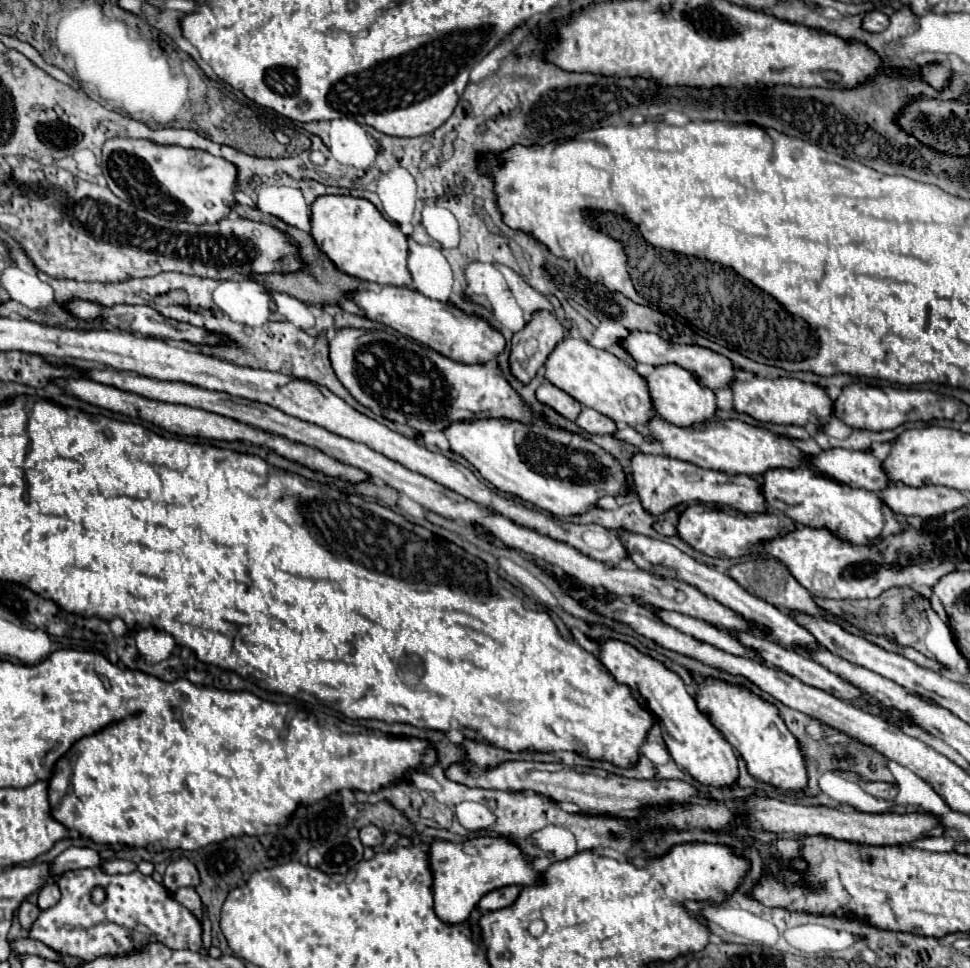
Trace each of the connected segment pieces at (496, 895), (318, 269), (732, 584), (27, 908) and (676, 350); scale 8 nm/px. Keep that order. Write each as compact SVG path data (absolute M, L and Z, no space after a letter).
M505 886L505 888L499 888L499 890L493 890L489 894L485 894L479 902L479 908L483 912L493 912L493 910L501 910L501 908L507 908L511 906L517 896L519 896L521 888L519 886Z
M235 204L233 210L241 216L241 218L247 218L247 220L255 220L255 222L263 222L263 224L271 224L273 228L285 232L289 238L293 238L293 244L297 244L297 250L299 250L299 256L303 260L303 268L299 268L297 272L273 272L273 274L265 274L265 276L259 276L261 278L261 284L265 284L267 288L271 290L279 290L279 292L285 292L285 294L291 294L291 296L297 296L297 300L301 302L307 302L307 304L335 304L341 296L345 296L347 292L353 292L357 290L357 284L359 280L353 278L353 276L347 276L343 272L339 272L331 260L327 260L317 248L315 248L315 242L313 238L307 234L307 232L301 232L281 220L277 220L275 216L265 216L263 212L259 212L257 208L249 208L249 206L241 206L241 204Z
M621 530L619 532L623 544L627 546L629 550L629 558L635 562L637 568L645 570L645 572L651 572L651 574L659 574L663 578L675 578L675 580L683 580L691 586L695 586L697 590L705 592L705 596L713 596L717 602L725 604L727 608L733 608L737 614L745 616L745 618L751 618L763 626L767 626L773 636L779 640L781 646L785 648L793 648L793 650L799 650L801 654L805 652L805 648L815 648L819 646L817 640L805 630L801 628L799 624L795 624L795 620L791 620L785 612L781 612L779 608L775 608L773 604L745 592L745 588L741 588L731 576L725 576L725 574L719 574L715 568L709 568L705 564L699 564L697 560L693 560L691 556L687 556L685 552L681 552L679 548L675 548L673 544L667 544L663 540L655 540L655 538L647 538L647 536L641 536L641 534L633 534L633 532L625 532Z
M23 902L21 904L21 908L19 908L19 922L21 922L21 926L25 928L25 930L31 930L31 926L33 926L33 922L37 920L37 916L39 916L39 908L35 906L35 904L31 904L31 902Z
M631 332L627 338L623 338L621 348L625 352L631 354L631 358L635 362L643 362L643 364L651 364L651 366L661 366L661 364L677 364L689 372L693 372L693 376L697 376L701 380L701 384L705 384L711 390L721 390L721 388L729 388L731 380L733 380L733 372L735 366L721 354L711 352L707 348L701 346L683 346L683 344L671 344L667 340L663 340L657 334L651 332Z

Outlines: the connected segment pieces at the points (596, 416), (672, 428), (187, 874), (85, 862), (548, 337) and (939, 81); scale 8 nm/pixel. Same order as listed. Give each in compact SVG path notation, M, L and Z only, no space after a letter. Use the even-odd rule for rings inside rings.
M583 408L581 414L577 416L575 424L589 432L589 434L597 434L597 436L603 436L603 434L613 434L617 428L615 428L615 422L603 414L599 414L597 410L593 408Z
M651 412L649 422L643 426L637 426L637 430L645 432L653 442L657 442L665 456L687 460L701 468L721 470L727 474L761 476L769 468L795 468L805 462L805 454L799 452L795 446L791 446L789 438L775 436L771 432L763 432L741 420L711 418L707 422L695 424L689 428L681 428L681 426L669 424L667 420L663 420Z
M179 858L171 862L163 874L163 884L169 892L175 892L181 886L199 886L199 872L187 858Z
M67 848L51 862L51 874L63 874L67 870L93 868L101 864L101 856L93 848Z
M547 310L533 312L525 328L515 332L511 338L507 360L511 374L519 382L529 384L545 364L555 344L561 342L567 334L569 326L563 320L559 320L553 312Z
M933 64L929 68L923 68L923 78L933 84L935 88L941 88L945 84L945 80L949 78L949 68L941 66L941 64Z

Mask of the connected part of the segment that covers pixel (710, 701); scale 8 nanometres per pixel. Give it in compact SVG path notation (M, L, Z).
M703 680L699 684L697 706L703 714L707 714L711 724L725 736L725 740L743 756L753 778L785 790L805 788L807 772L803 756L799 752L799 744L787 730L773 704L763 702L741 686L731 686L719 680Z

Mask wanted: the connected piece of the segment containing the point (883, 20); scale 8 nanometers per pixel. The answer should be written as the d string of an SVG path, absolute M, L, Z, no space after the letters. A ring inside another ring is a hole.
M873 10L873 12L867 12L865 14L865 18L863 18L863 30L867 30L867 32L883 32L885 28L887 28L887 24L889 24L889 18L883 14L883 12L877 12L877 10Z

